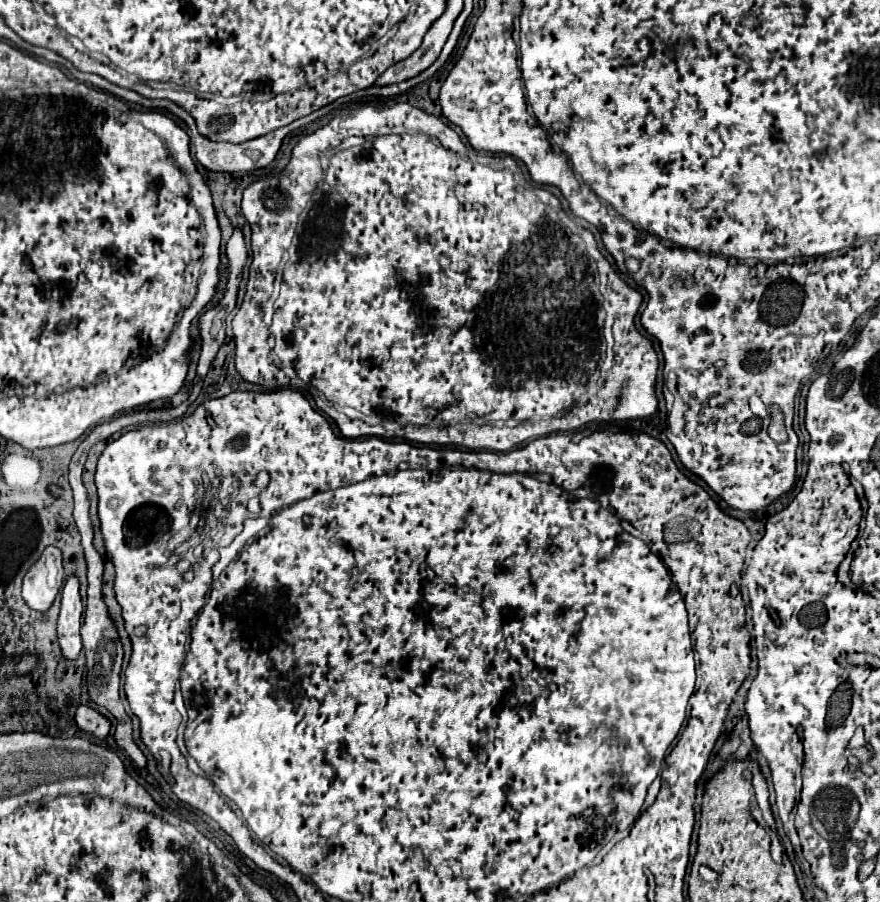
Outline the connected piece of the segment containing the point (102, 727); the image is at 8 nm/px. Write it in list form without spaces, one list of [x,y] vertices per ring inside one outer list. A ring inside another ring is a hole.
[[[81,705],[77,709],[75,721],[77,721],[79,729],[83,729],[87,733],[93,733],[99,739],[105,739],[111,731],[111,721],[105,715],[101,715],[99,711],[95,711],[93,707],[87,707],[87,705]]]

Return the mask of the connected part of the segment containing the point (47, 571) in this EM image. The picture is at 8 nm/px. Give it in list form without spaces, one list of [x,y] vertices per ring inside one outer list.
[[[49,545],[25,573],[23,599],[29,601],[31,609],[45,613],[55,601],[55,595],[59,593],[63,579],[65,575],[61,565],[61,549]]]

